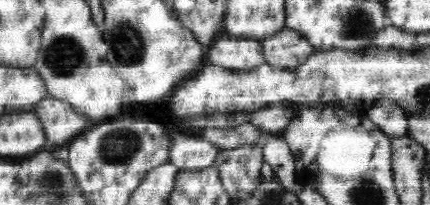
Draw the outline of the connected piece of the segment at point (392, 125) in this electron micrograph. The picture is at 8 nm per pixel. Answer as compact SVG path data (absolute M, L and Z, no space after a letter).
M378 99L366 115L391 139L402 138L408 133L407 114L393 100Z

